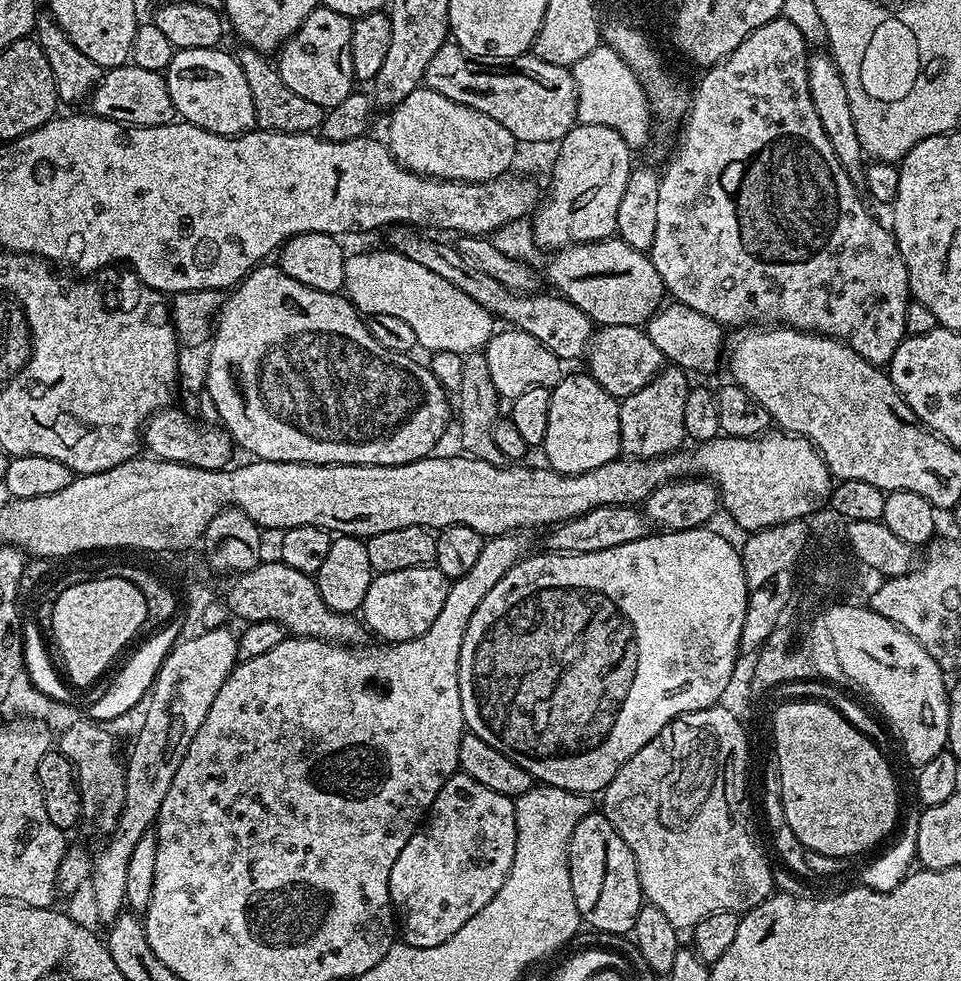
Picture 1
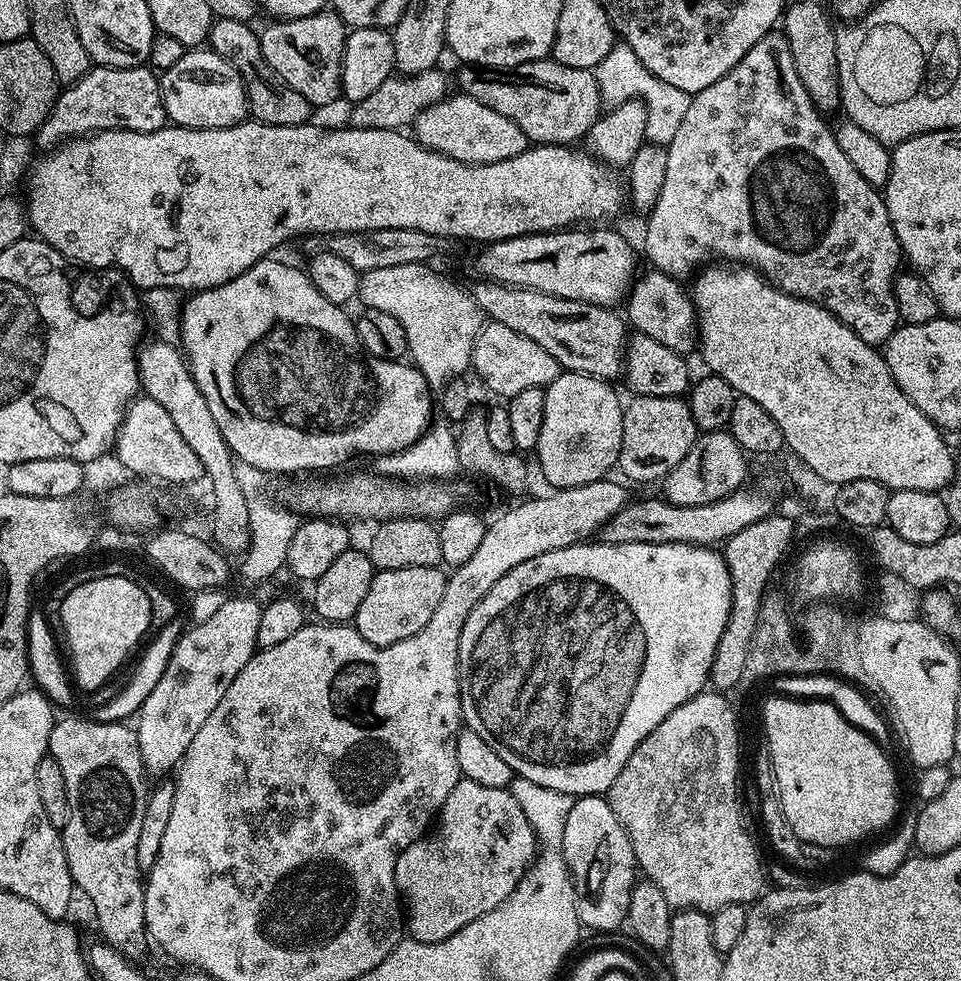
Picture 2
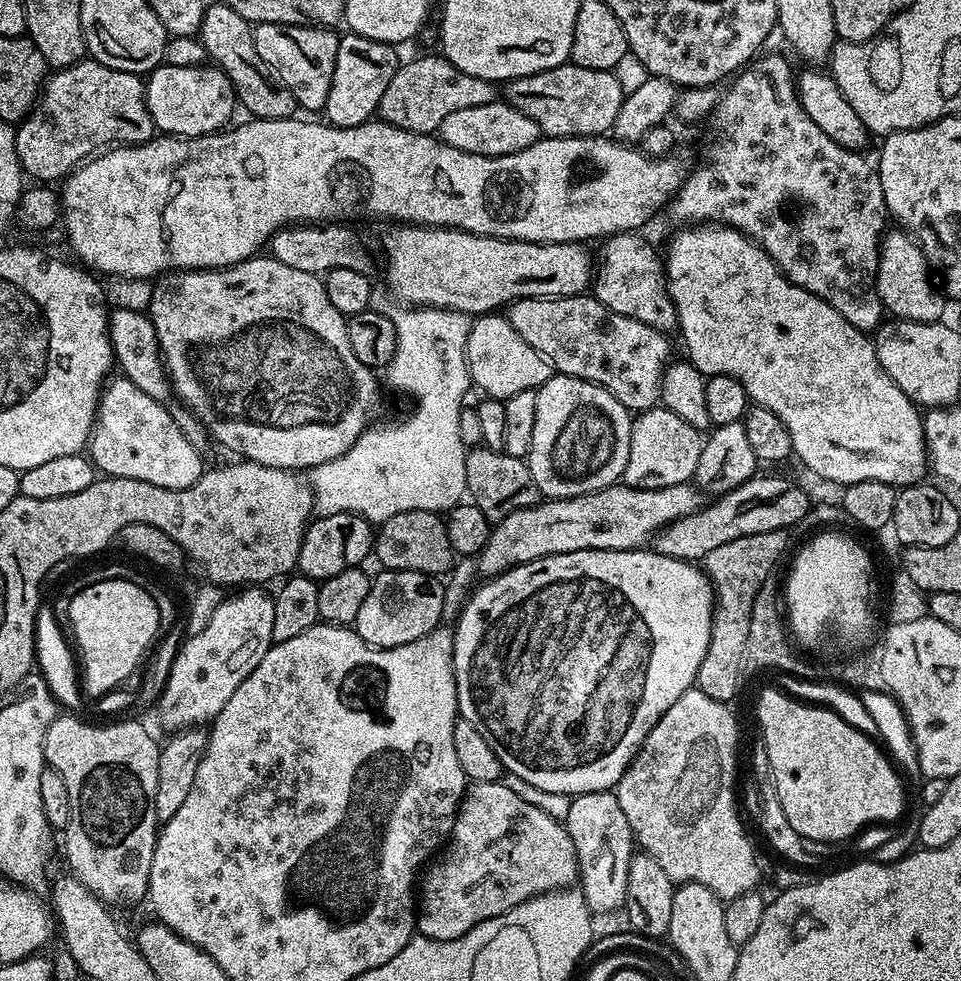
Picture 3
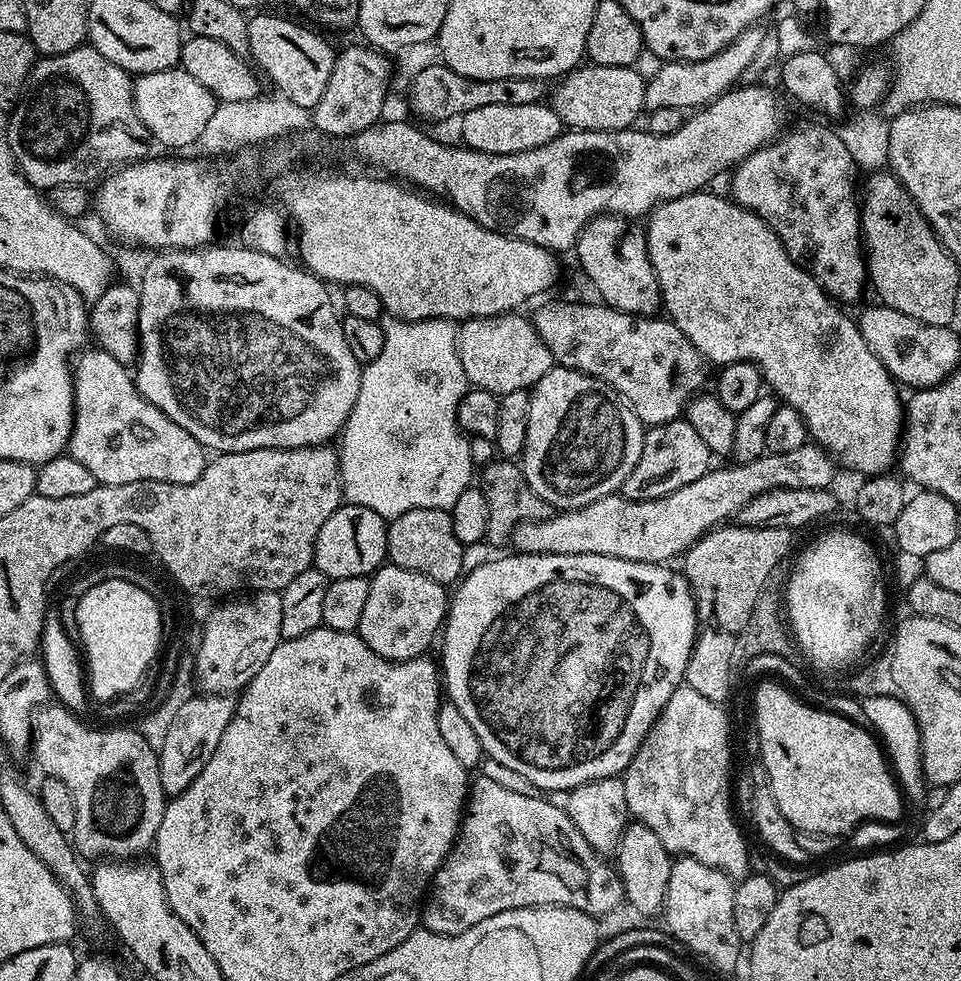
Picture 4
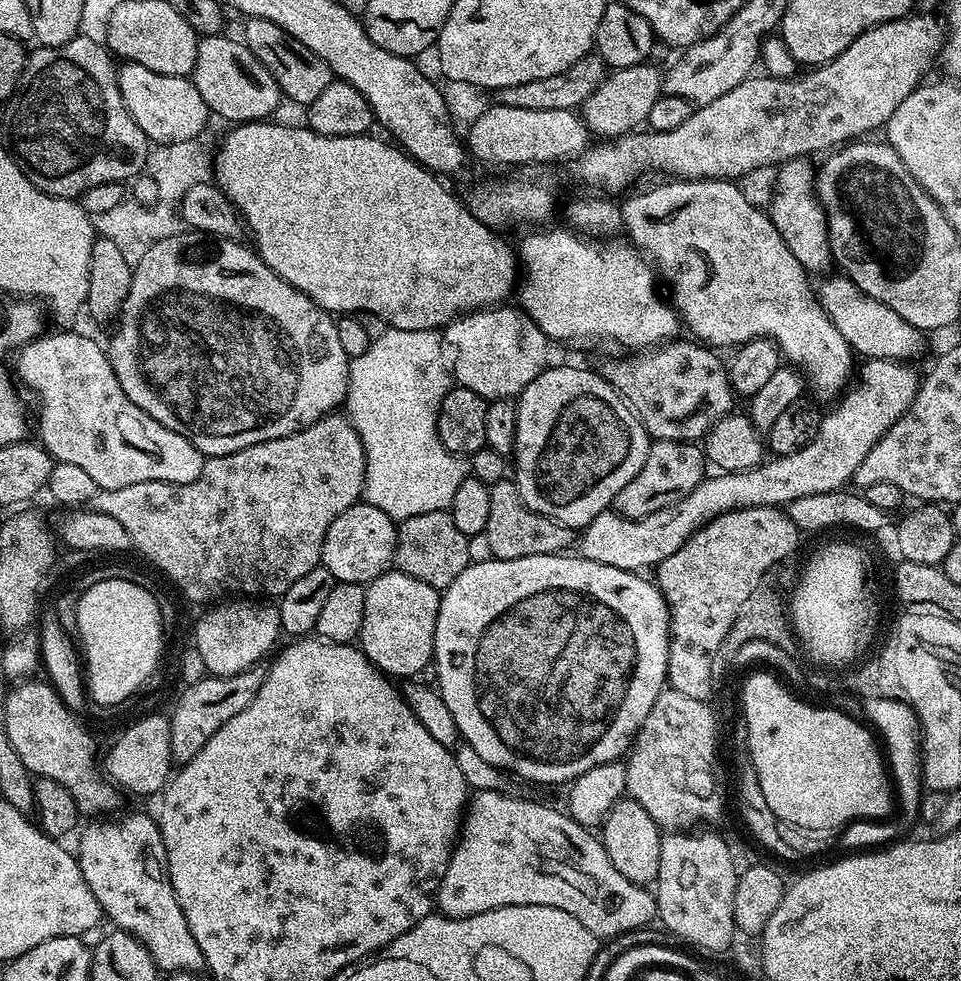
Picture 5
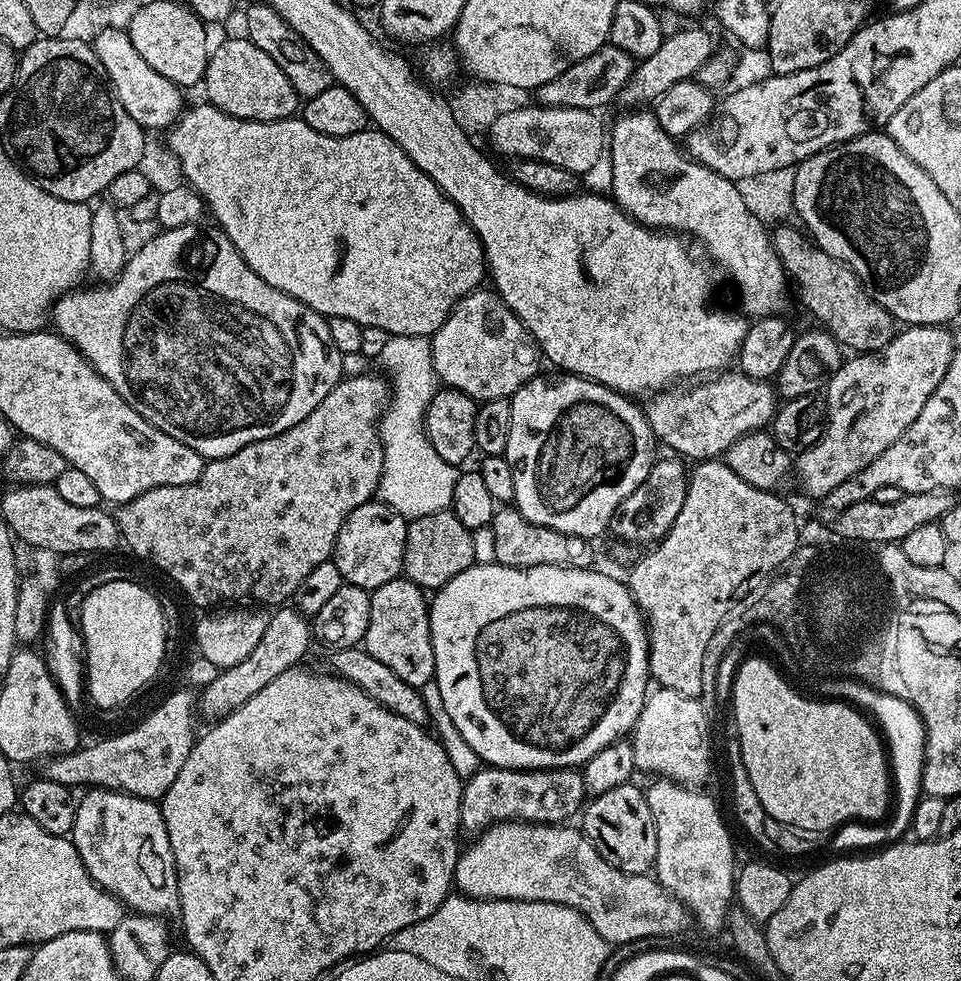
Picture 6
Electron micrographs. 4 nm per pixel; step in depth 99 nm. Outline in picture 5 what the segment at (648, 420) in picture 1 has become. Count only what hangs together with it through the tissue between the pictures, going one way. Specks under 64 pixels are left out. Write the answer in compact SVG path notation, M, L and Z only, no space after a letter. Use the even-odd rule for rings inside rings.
M658 440L648 445L646 462L642 462L642 470L618 490L618 494L612 500L612 508L620 516L631 520L646 518L674 502L678 502L690 490L700 485L705 479L706 457L701 445L687 440Z

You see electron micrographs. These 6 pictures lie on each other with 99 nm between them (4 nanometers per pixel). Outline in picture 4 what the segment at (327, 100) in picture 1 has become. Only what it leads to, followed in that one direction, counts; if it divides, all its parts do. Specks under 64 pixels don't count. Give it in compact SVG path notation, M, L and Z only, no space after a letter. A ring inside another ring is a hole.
M264 14L253 15L248 21L248 51L251 59L256 59L255 67L272 79L279 95L306 109L315 108L326 90L326 82L330 82L330 70L334 70L337 49L311 32L314 31L311 27L303 28L280 16L260 15Z

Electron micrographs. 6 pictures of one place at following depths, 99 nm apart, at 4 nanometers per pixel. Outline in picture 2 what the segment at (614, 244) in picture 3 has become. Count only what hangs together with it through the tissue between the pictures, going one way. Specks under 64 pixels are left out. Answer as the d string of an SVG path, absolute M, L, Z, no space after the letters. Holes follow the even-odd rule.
M655 270L641 271L635 277L634 283L626 297L628 312L626 320L637 329L639 335L654 338L654 342L662 342L670 350L681 354L695 349L698 344L698 329L696 327L696 308L693 307L689 293L679 279L667 276L664 272Z

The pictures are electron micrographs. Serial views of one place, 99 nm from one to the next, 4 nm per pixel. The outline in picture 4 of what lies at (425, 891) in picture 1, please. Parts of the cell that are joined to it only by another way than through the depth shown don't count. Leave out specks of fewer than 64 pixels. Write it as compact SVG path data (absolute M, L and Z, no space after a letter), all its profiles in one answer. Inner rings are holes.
M480 774L477 775L477 780L475 777L474 783L468 789L466 807L460 822L460 835L456 837L456 843L452 845L447 858L444 859L444 864L430 881L426 903L422 908L422 924L427 931L453 936L462 930L470 930L470 926L486 918L494 918L494 914L502 914L511 908L545 908L551 904L557 904L559 908L577 908L591 916L603 918L607 912L614 911L620 903L623 905L625 900L624 887L615 867L599 852L595 852L586 842L586 838L582 838L582 834L576 829L564 808L554 806L550 802L542 802L538 798L526 798L526 794L518 794L518 790L506 790L506 786Z

